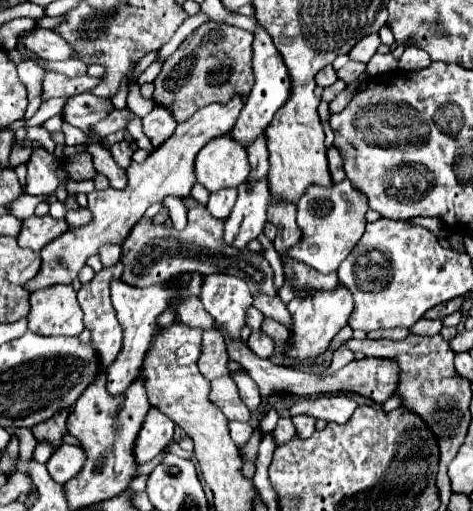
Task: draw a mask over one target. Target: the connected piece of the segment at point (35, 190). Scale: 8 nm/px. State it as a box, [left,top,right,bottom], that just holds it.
[27,149,67,195]

